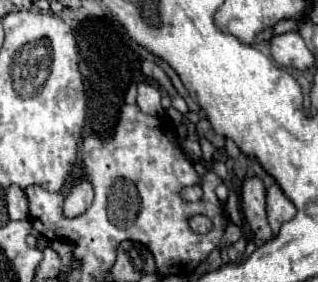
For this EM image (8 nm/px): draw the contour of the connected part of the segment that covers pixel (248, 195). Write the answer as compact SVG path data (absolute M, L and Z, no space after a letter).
M250 177L240 190L241 210L245 222L254 231L256 239L270 241L272 231L266 219L266 187L260 177Z

